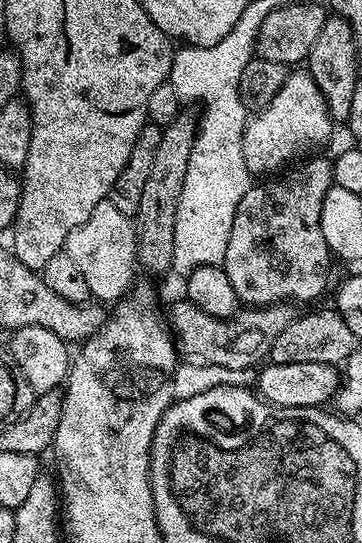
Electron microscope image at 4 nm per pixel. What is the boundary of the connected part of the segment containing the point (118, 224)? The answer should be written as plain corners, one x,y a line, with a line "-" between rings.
110,199
98,203
98,207
90,211
86,223
74,227
74,231
66,235
63,252
68,253
70,259
74,259
74,264
82,270
88,292
97,302
119,301
137,280
136,227
133,218
122,215
122,211
118,211

